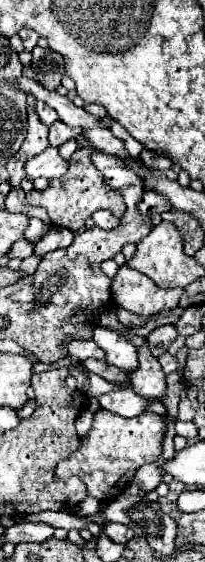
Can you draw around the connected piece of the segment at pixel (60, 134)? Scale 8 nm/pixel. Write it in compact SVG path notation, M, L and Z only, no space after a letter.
M56 120L52 126L50 126L50 146L62 146L66 140L74 138L74 136L80 136L82 134L82 128L70 128L66 126L64 122Z

